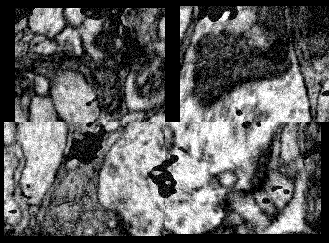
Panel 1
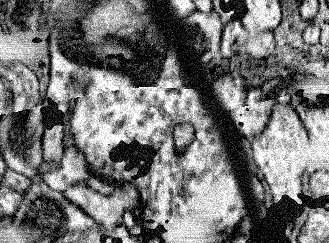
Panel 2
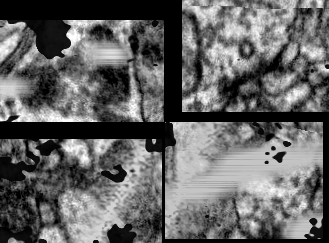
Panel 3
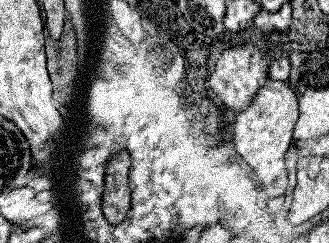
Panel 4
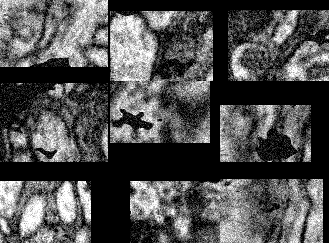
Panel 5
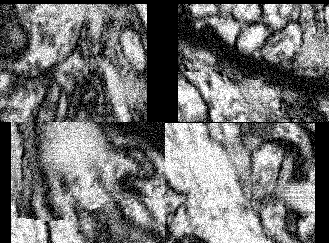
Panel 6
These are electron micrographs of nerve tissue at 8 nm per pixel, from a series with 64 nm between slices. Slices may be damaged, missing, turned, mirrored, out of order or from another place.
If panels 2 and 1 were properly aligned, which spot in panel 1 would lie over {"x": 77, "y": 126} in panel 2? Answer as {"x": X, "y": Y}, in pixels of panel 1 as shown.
{"x": 276, "y": 123}

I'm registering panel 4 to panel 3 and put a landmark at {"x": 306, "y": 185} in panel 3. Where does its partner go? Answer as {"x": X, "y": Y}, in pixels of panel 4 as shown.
{"x": 136, "y": 188}

